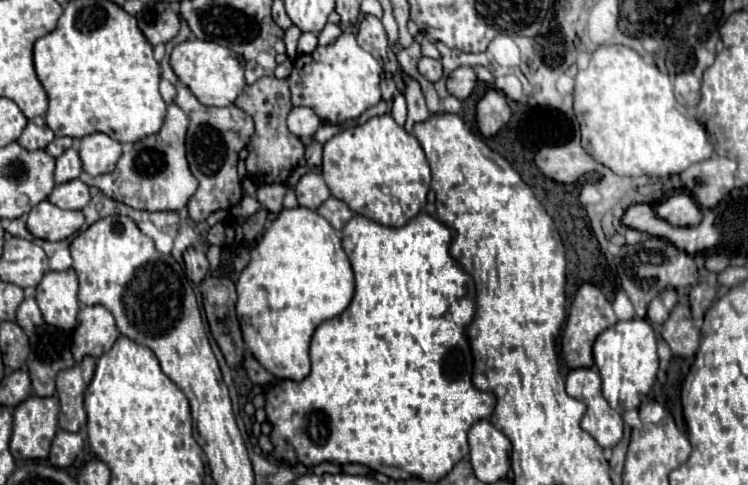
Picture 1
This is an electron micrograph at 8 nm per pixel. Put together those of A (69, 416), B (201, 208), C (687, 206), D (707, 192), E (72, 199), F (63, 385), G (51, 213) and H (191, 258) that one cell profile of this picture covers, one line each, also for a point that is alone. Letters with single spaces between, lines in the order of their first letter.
A F
B
C
D
E
G
H

